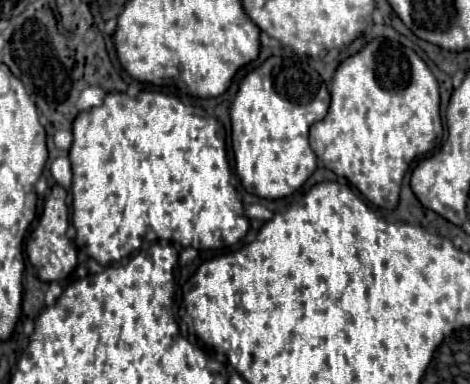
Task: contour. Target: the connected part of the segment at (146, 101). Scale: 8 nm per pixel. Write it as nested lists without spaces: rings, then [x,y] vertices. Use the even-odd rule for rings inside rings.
[[[143,91],[129,98],[121,92],[109,92],[101,106],[79,112],[73,120],[69,160],[73,168],[71,222],[77,230],[75,245],[101,266],[127,258],[145,241],[175,240],[181,246],[193,246],[195,250],[235,246],[250,228],[243,204],[231,186],[223,126],[201,108],[185,106],[173,95]]]

